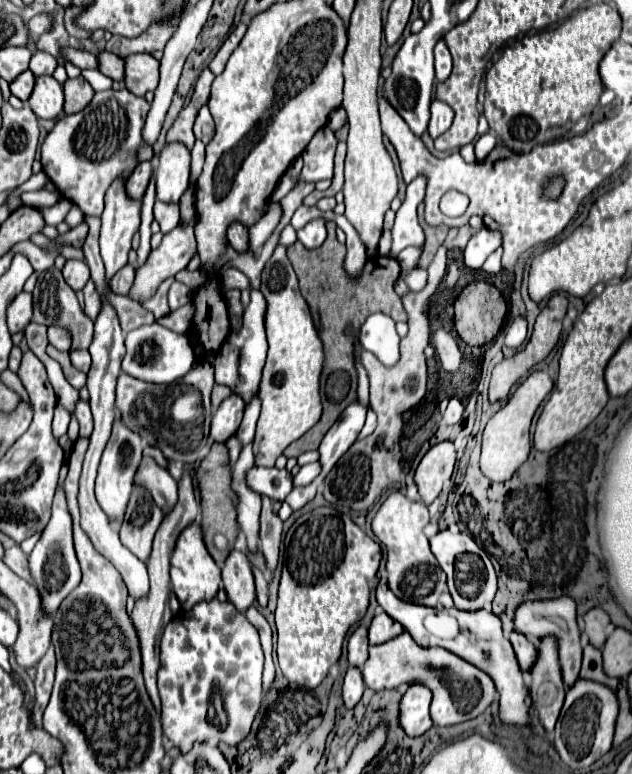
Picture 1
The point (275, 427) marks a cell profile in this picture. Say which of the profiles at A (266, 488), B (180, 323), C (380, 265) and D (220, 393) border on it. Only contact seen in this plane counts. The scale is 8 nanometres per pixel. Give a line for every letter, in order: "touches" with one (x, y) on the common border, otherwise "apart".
A: touches (265, 466)
B: apart
C: touches (320, 393)
D: apart

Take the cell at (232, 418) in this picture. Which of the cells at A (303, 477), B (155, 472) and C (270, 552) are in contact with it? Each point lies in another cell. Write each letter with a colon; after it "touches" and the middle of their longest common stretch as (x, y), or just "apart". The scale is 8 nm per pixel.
A: apart
B: apart
C: apart

